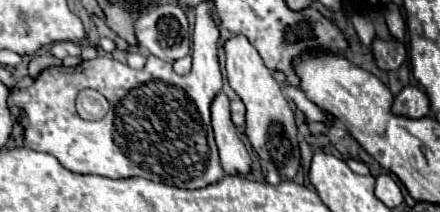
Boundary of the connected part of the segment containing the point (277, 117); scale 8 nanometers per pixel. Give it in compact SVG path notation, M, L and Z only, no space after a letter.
M236 34L224 42L226 52L226 76L232 90L242 98L246 106L246 136L252 148L262 160L272 162L284 180L292 180L300 168L300 150L296 140L294 112L284 98L272 72L264 66L258 50L248 42L246 36Z

